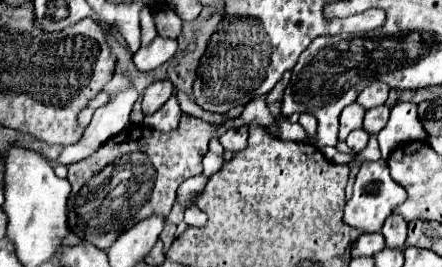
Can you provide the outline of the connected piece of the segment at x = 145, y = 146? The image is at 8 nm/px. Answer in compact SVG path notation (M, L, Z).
M256 97L254 101L250 101L250 105L246 105L246 109L240 117L230 119L226 125L220 125L220 127L214 127L214 125L210 125L202 119L190 117L190 115L182 115L180 125L174 131L168 131L168 133L150 129L142 123L128 125L122 133L108 139L96 153L92 153L90 157L86 157L82 161L76 161L76 163L68 165L66 179L72 185L72 191L70 191L70 197L68 197L68 227L70 227L70 231L74 235L78 235L82 241L88 241L88 243L96 245L98 249L108 249L124 231L134 227L144 217L150 217L154 213L166 217L170 213L174 201L176 201L178 185L184 179L202 173L202 157L208 151L208 139L212 135L220 137L228 127L248 125L248 123L258 123L262 127L278 125L278 137L284 139L284 141L308 141L306 131L299 123L290 123L287 118L275 117L268 111L266 97Z

